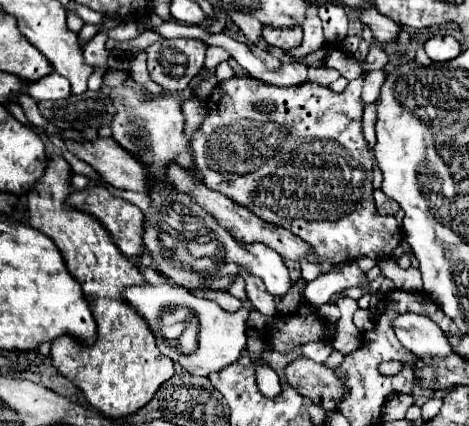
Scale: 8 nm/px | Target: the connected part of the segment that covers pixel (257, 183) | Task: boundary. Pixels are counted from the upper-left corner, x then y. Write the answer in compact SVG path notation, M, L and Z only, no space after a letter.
M363 76L349 82L343 94L315 82L299 86L273 86L255 78L237 78L219 82L209 100L207 116L191 138L191 150L203 182L247 206L255 216L289 230L311 246L313 262L331 262L333 266L369 256L373 260L389 258L401 244L403 232L395 216L377 216L373 202L373 154L367 148L361 130L361 88Z

